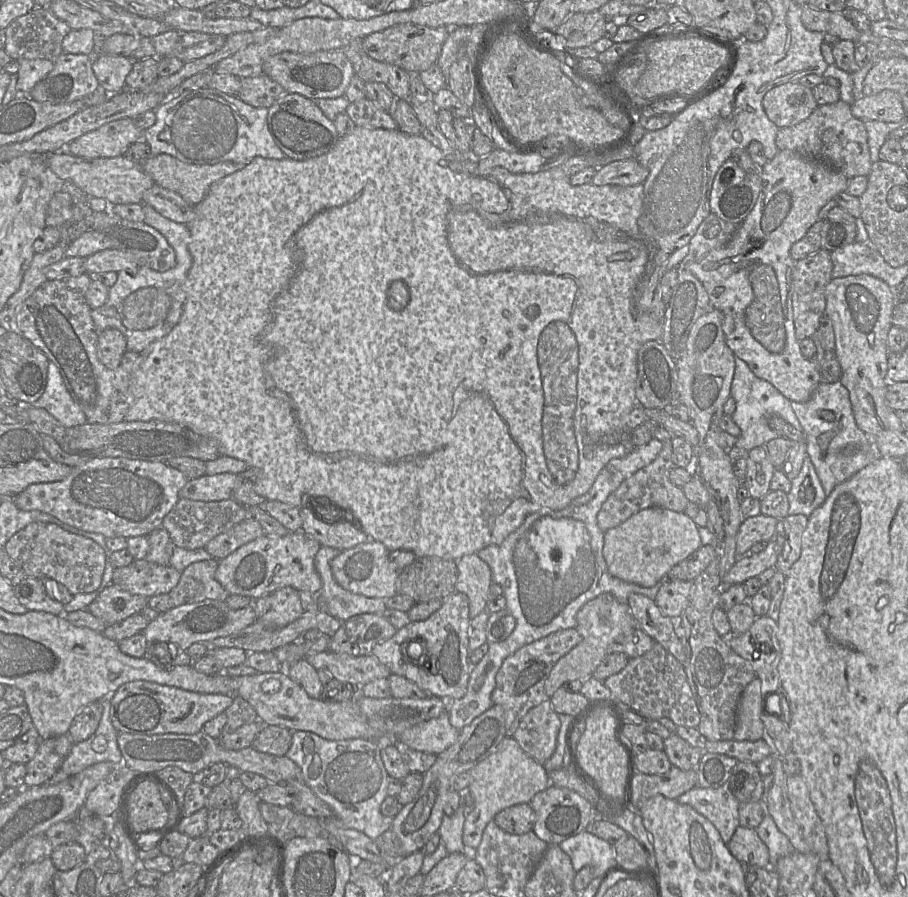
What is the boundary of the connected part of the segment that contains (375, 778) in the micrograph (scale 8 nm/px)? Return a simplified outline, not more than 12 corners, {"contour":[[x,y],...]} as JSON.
{"contour":[[296,730],[286,756],[338,823],[376,840],[389,778],[377,740]]}

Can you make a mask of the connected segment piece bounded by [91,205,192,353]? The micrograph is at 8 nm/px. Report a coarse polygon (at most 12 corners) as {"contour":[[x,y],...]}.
{"contour":[[143,205],[174,249],[165,272],[119,271],[91,310],[141,353],[179,322],[192,266],[188,225]]}

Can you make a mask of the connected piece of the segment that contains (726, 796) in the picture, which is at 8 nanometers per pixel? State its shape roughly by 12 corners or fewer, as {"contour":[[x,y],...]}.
{"contour":[[696,786],[676,799],[694,808],[725,844],[739,823],[729,788]]}

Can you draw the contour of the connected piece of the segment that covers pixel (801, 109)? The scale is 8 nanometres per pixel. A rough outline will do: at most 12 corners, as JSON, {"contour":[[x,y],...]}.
{"contour":[[788,82],[770,89],[763,109],[778,128],[818,107],[812,89]]}

